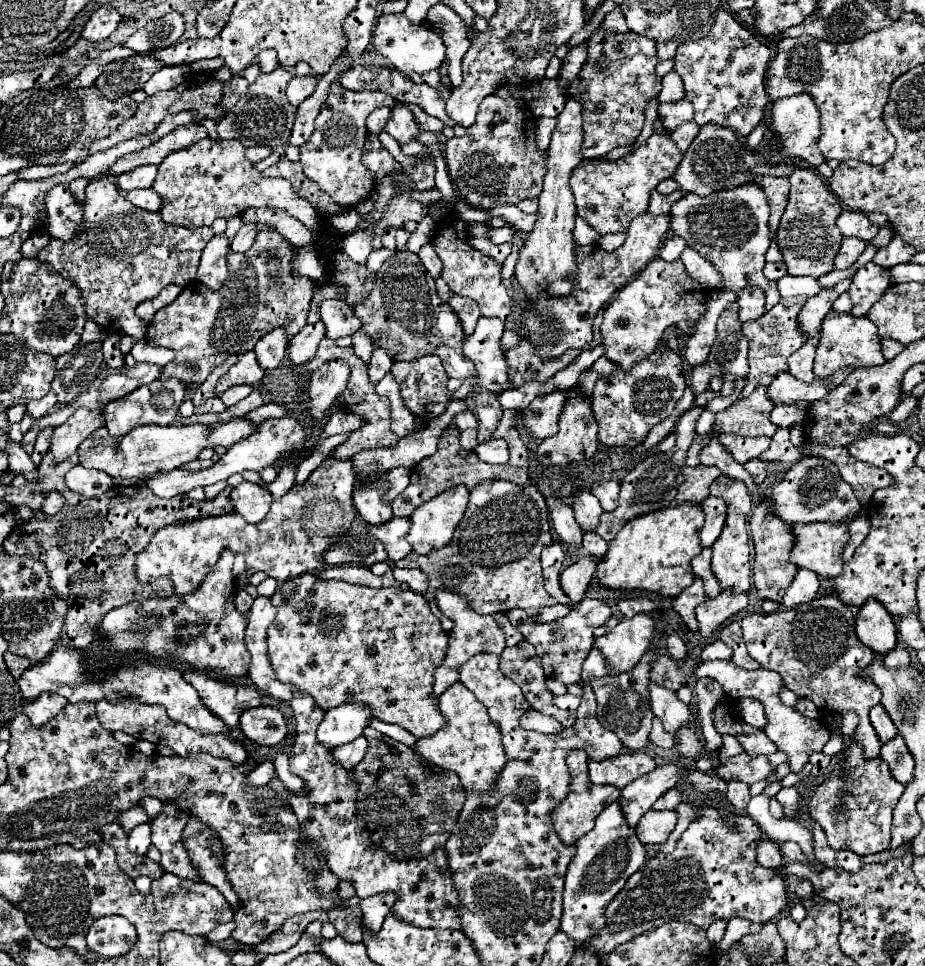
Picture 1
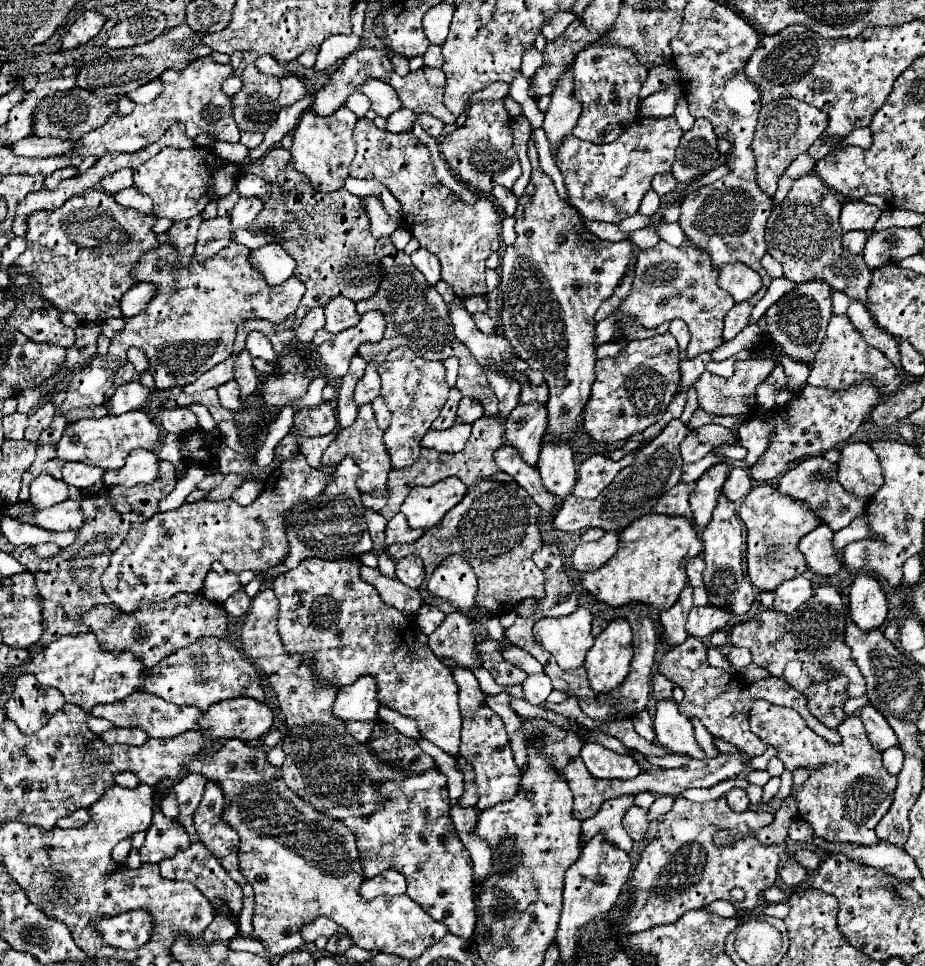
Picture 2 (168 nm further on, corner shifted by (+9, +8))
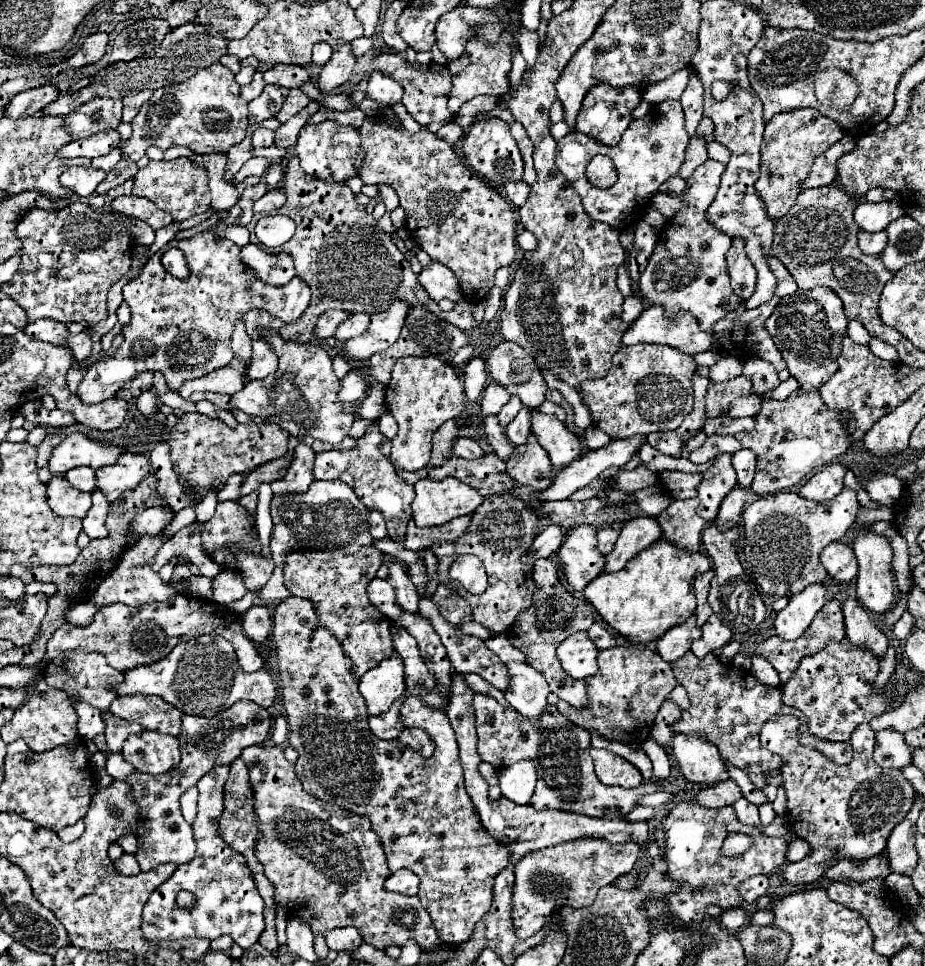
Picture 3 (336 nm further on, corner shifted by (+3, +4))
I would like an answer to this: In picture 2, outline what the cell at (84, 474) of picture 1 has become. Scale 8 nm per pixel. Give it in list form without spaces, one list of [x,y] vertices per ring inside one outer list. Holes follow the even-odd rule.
[[[65,462],[65,466],[63,466],[63,480],[69,486],[75,486],[79,490],[89,488],[91,484],[95,484],[101,478],[103,478],[103,470],[95,468],[95,466],[87,466],[87,464],[79,464],[79,462]]]

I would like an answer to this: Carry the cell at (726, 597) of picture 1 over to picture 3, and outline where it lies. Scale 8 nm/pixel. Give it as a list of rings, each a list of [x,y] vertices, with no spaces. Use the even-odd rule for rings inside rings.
[[[715,614],[709,616],[709,620],[703,624],[701,630],[703,630],[703,636],[697,638],[697,640],[693,642],[693,646],[691,646],[691,650],[693,650],[697,656],[701,656],[701,658],[703,658],[707,652],[717,652],[717,650],[719,650],[721,646],[725,646],[725,644],[731,640],[731,636],[733,636],[733,632],[731,632],[729,628],[725,628]]]

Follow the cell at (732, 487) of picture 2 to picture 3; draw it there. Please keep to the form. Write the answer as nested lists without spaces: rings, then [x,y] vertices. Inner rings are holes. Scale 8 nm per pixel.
[[[735,486],[727,496],[725,500],[721,502],[721,510],[715,518],[713,524],[717,524],[719,528],[731,528],[735,526],[739,520],[741,520],[741,512],[745,508],[745,490],[741,490],[739,486]]]

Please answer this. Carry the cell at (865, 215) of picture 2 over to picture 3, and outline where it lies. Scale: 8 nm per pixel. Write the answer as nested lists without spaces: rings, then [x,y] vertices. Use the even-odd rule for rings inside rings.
[[[891,200],[891,202],[879,202],[879,204],[869,204],[863,202],[855,208],[853,220],[859,226],[859,230],[865,232],[881,232],[885,230],[893,220],[897,220],[899,216],[905,214],[905,208]]]

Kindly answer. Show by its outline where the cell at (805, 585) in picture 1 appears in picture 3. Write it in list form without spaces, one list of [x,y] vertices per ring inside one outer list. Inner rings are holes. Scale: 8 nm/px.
[[[809,584],[803,592],[789,598],[789,604],[775,618],[775,632],[785,640],[795,640],[805,632],[815,614],[825,604],[825,588],[821,584]]]

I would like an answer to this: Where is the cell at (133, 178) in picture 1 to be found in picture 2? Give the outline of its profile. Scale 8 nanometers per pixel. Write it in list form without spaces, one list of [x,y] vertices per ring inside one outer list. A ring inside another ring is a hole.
[[[119,170],[119,172],[115,172],[115,174],[111,174],[111,176],[105,176],[103,180],[101,180],[101,188],[107,192],[107,194],[117,194],[119,190],[123,190],[123,188],[129,188],[131,186],[131,180],[133,178],[133,170]]]

